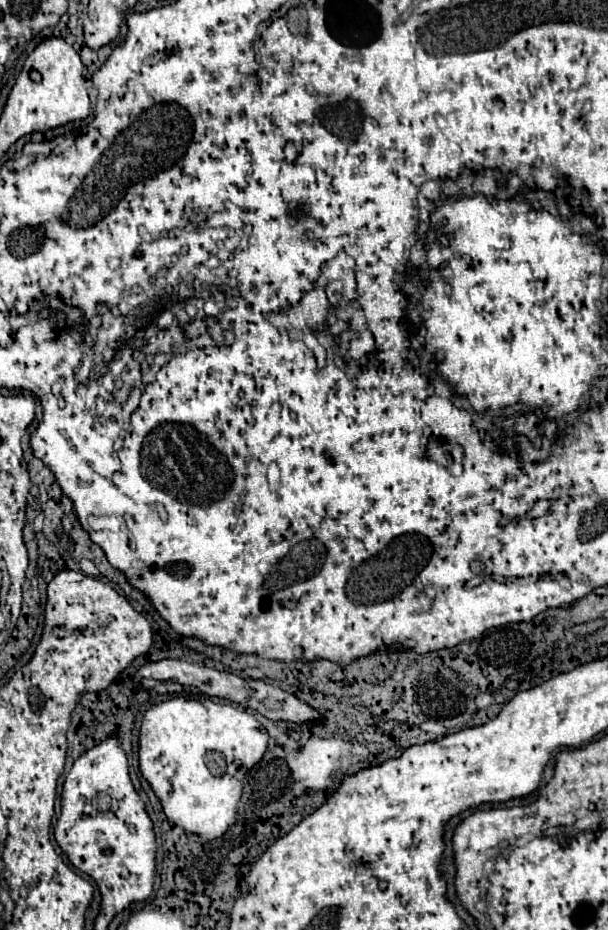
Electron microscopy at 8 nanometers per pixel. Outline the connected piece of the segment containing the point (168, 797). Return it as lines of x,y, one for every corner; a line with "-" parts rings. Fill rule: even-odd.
174,697
150,707
140,727
140,773
162,803
168,821
212,841
234,823
242,779
268,745
266,729
246,711
212,699

